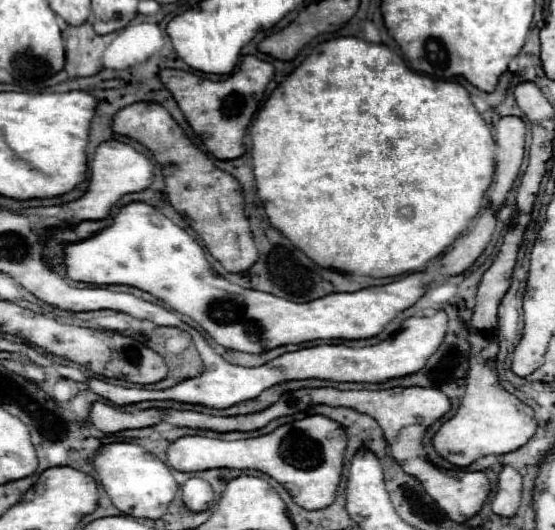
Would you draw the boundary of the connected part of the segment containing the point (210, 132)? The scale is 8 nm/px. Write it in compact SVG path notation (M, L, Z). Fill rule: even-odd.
M247 55L243 57L241 67L221 81L209 81L179 69L163 69L159 73L159 79L163 87L171 91L173 99L177 101L185 121L191 125L195 135L199 135L207 143L207 151L215 159L237 159L245 153L243 137L247 125L251 123L251 117L263 97L267 83L273 79L273 71L275 69L271 63Z

